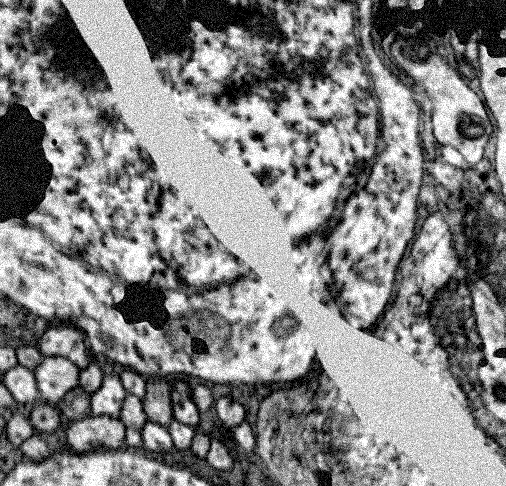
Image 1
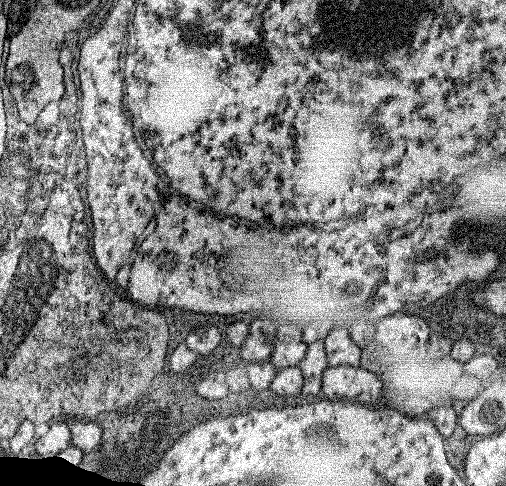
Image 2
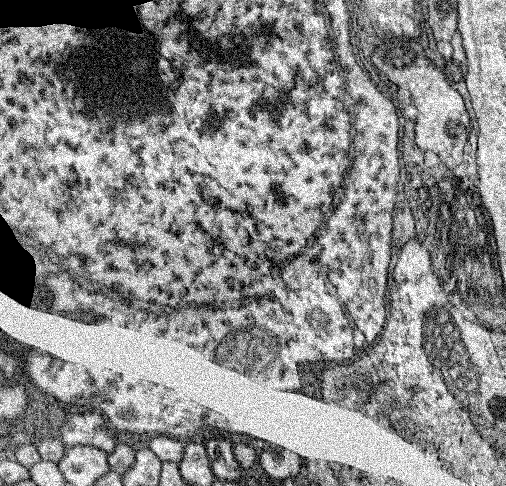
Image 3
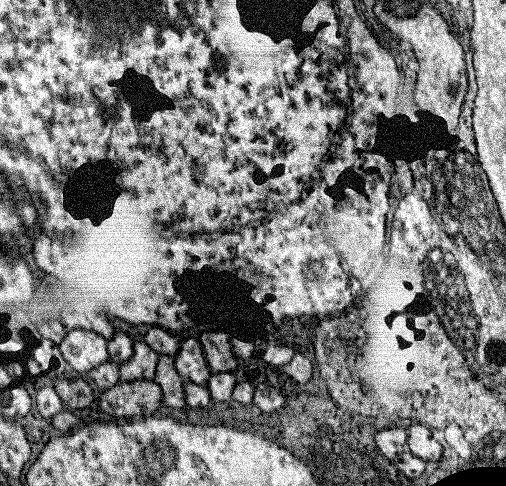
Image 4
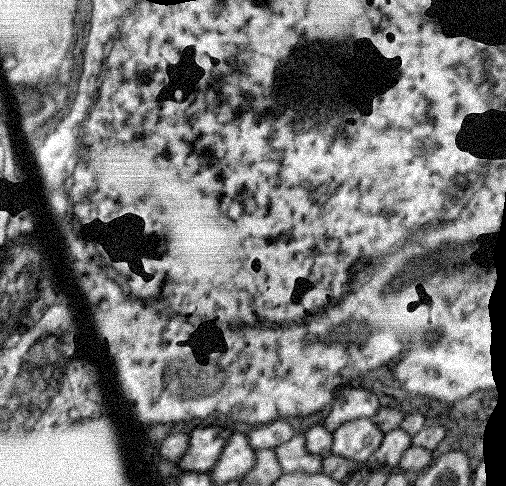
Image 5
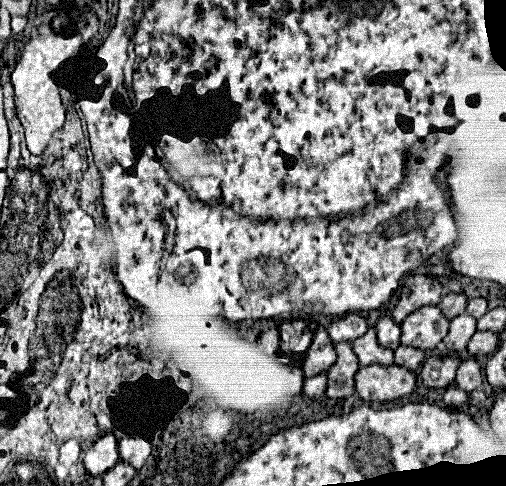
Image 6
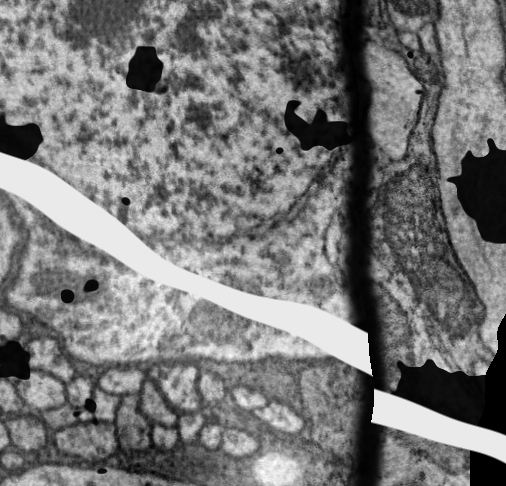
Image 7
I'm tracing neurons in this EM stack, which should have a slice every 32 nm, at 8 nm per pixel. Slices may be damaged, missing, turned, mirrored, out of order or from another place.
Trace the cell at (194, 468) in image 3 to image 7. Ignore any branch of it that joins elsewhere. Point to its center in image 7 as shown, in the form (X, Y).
(153, 405)

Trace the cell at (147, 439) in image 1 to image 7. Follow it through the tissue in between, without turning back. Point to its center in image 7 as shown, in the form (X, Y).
(166, 438)

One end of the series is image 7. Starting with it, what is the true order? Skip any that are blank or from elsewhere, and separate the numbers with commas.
7, 6, 5, 4, 3, 2, 1

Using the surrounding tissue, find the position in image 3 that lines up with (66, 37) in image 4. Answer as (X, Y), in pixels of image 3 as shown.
(73, 120)

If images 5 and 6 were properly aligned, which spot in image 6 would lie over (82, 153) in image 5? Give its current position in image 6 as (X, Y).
(136, 64)

